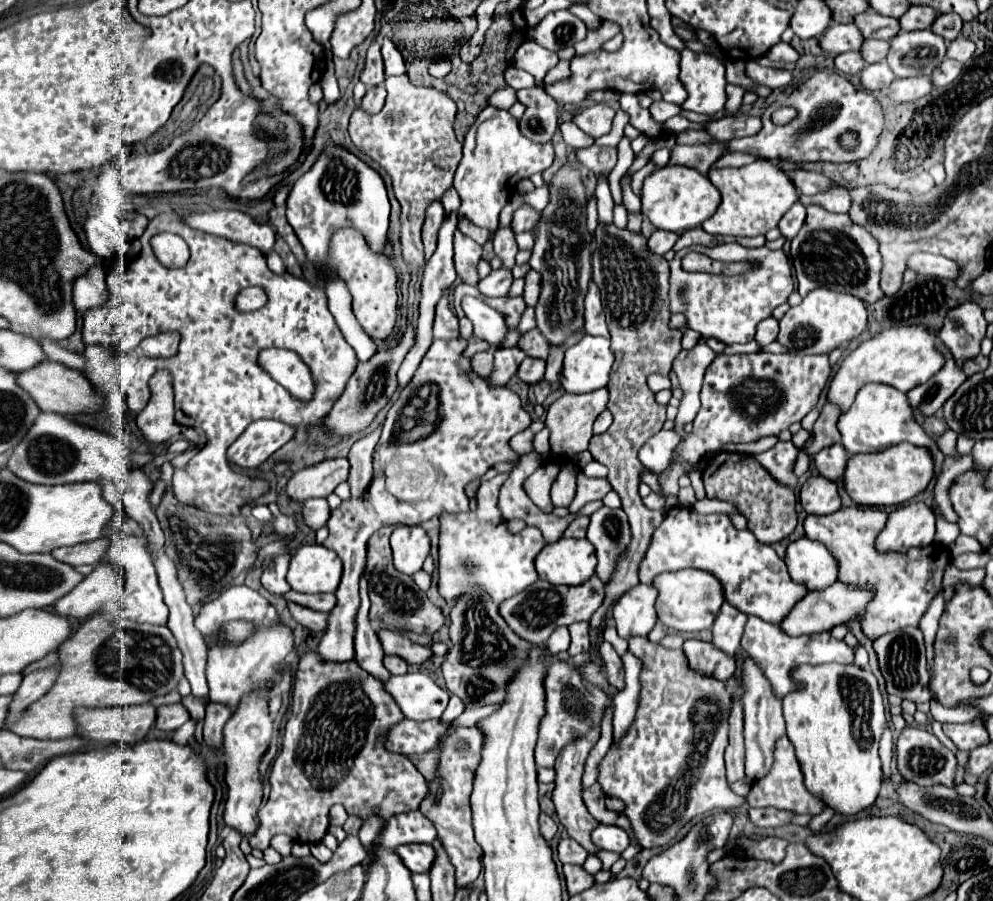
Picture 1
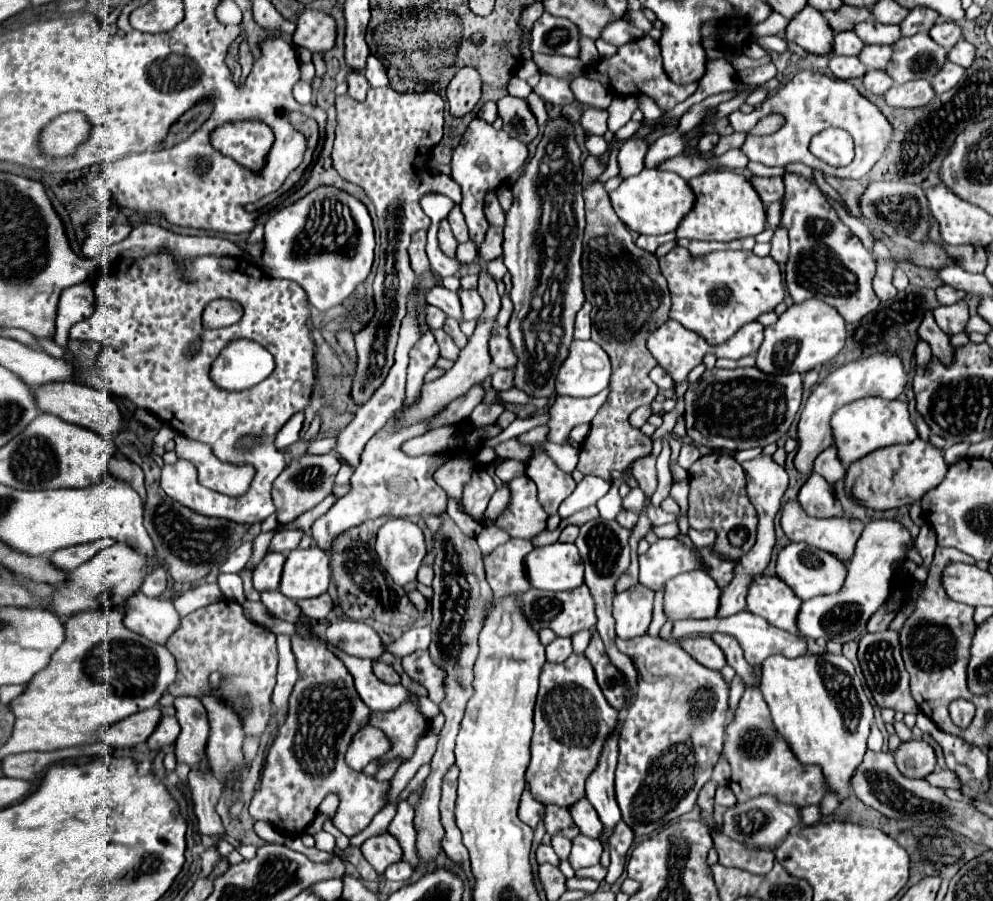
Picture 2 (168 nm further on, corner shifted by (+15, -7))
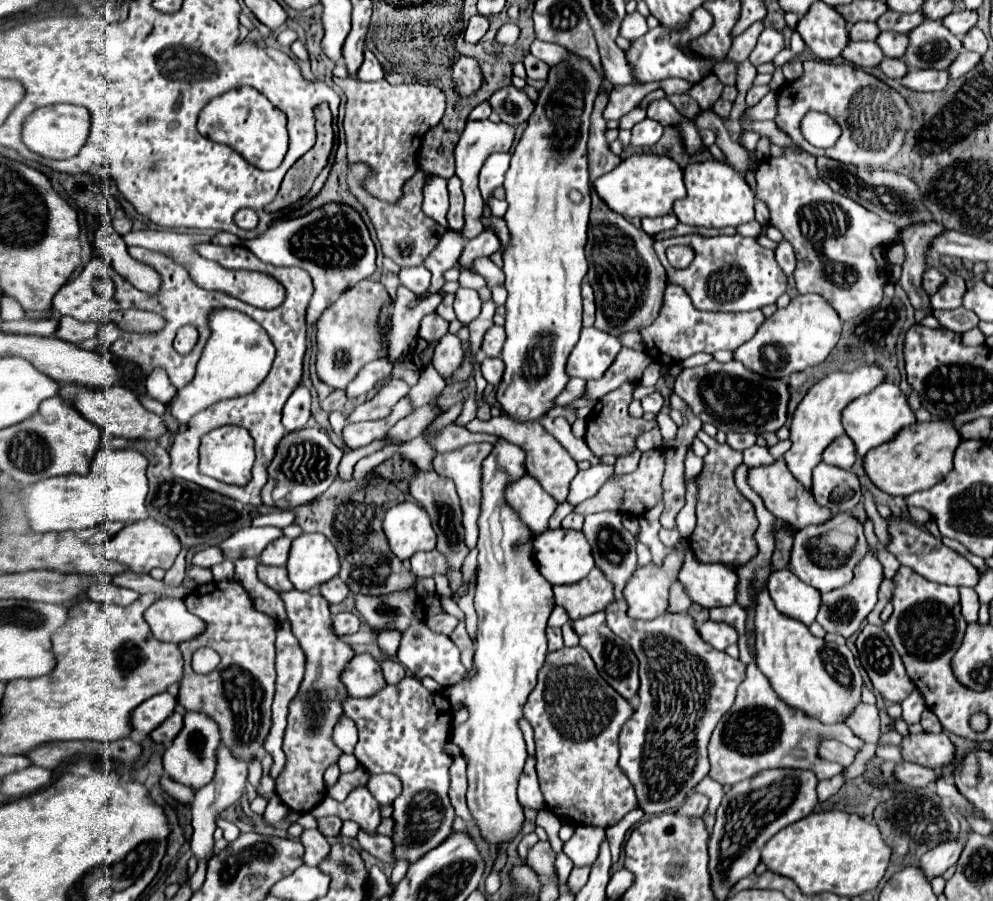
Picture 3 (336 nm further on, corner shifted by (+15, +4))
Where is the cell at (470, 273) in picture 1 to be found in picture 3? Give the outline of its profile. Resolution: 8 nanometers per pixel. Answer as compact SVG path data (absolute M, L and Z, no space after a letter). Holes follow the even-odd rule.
M434 176L426 186L424 186L424 204L422 210L426 216L436 220L440 226L448 228L448 190L446 190L446 180L440 176Z

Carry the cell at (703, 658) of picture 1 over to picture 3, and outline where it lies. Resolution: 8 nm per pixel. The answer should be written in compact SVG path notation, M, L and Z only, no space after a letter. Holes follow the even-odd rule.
M704 622L696 628L702 636L702 640L706 640L706 644L712 644L712 648L716 650L726 650L730 644L738 642L738 634L732 626L728 624L720 624L720 622Z

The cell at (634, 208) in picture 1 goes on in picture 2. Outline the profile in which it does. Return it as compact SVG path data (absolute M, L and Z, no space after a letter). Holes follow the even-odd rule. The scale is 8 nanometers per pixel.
M634 137L622 145L622 149L618 153L622 177L638 175L644 169L644 157L646 157L648 147L650 147L650 143L646 141L646 137Z

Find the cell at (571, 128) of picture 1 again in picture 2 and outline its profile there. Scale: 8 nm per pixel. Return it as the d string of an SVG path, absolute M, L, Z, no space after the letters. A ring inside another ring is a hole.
M592 135L585 142L586 149L591 155L601 155L608 148L608 142L603 136Z

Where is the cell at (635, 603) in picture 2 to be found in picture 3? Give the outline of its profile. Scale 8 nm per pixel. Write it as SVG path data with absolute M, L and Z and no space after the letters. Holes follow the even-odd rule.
M682 546L664 560L658 568L654 564L638 566L624 586L628 602L628 616L636 620L652 620L668 608L668 588L676 580L682 566Z

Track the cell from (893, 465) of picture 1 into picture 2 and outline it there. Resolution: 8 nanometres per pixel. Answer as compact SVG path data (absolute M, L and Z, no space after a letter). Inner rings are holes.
M916 439L908 445L872 451L872 455L852 463L846 475L846 493L856 503L870 509L898 509L920 501L930 489L938 487L946 477L946 471L948 465L944 461L944 451L934 447L930 441Z

